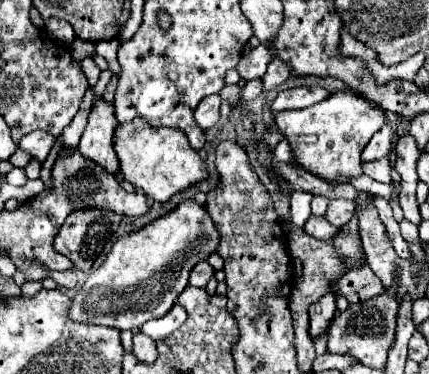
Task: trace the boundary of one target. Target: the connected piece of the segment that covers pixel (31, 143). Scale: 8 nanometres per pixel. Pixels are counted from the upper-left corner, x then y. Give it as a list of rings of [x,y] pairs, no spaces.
[[[35,130],[35,132],[31,132],[31,134],[27,134],[27,136],[21,138],[19,148],[25,150],[25,152],[29,152],[29,154],[31,154],[33,158],[37,158],[39,162],[45,162],[47,154],[49,154],[49,150],[51,150],[53,140],[55,140],[55,136],[43,132],[43,130],[41,130],[41,132]]]

